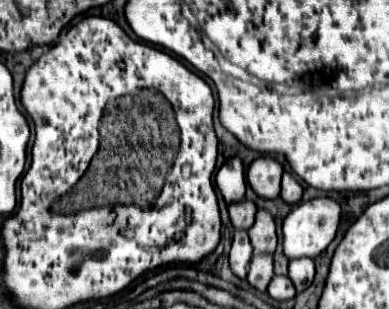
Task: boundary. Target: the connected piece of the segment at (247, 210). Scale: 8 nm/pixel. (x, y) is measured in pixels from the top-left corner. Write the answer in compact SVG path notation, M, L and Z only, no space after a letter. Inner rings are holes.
M242 200L242 202L230 202L228 204L228 212L230 212L230 220L232 220L234 228L248 230L254 224L256 210L258 208L252 200Z

